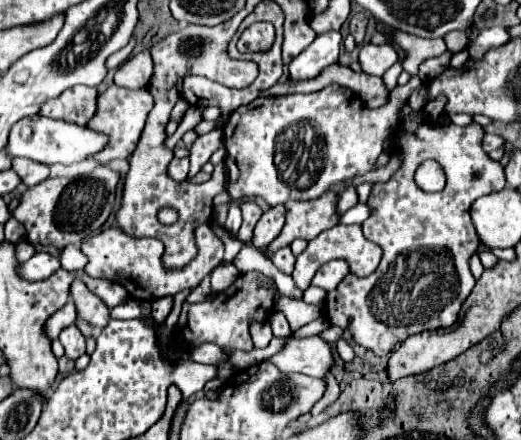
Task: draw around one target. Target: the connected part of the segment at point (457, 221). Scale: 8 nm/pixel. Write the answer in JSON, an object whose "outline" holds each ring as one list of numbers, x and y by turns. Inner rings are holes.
{"outline":[[421,122,417,132,407,132,399,124,393,134,393,154,401,156,401,166,393,172,393,176,383,184,373,184,367,206,371,208,371,216,361,224,365,238,379,244,383,248,383,260,379,268,365,276,345,276,339,286,327,294,327,314,335,326,349,330,357,344,367,350,373,350,377,356,387,356,391,348,405,340,411,334,419,334,423,330,451,328,461,312,465,298,471,294,475,286,475,278,469,270,469,258,479,248,477,230,469,218,469,206,485,194,497,192,505,188,503,166,493,162,487,152,481,148,481,138,485,130,471,122,469,126,435,126,431,122],[425,160,435,160,443,168,447,176,447,186,441,192,427,194,415,184,415,172]]}

